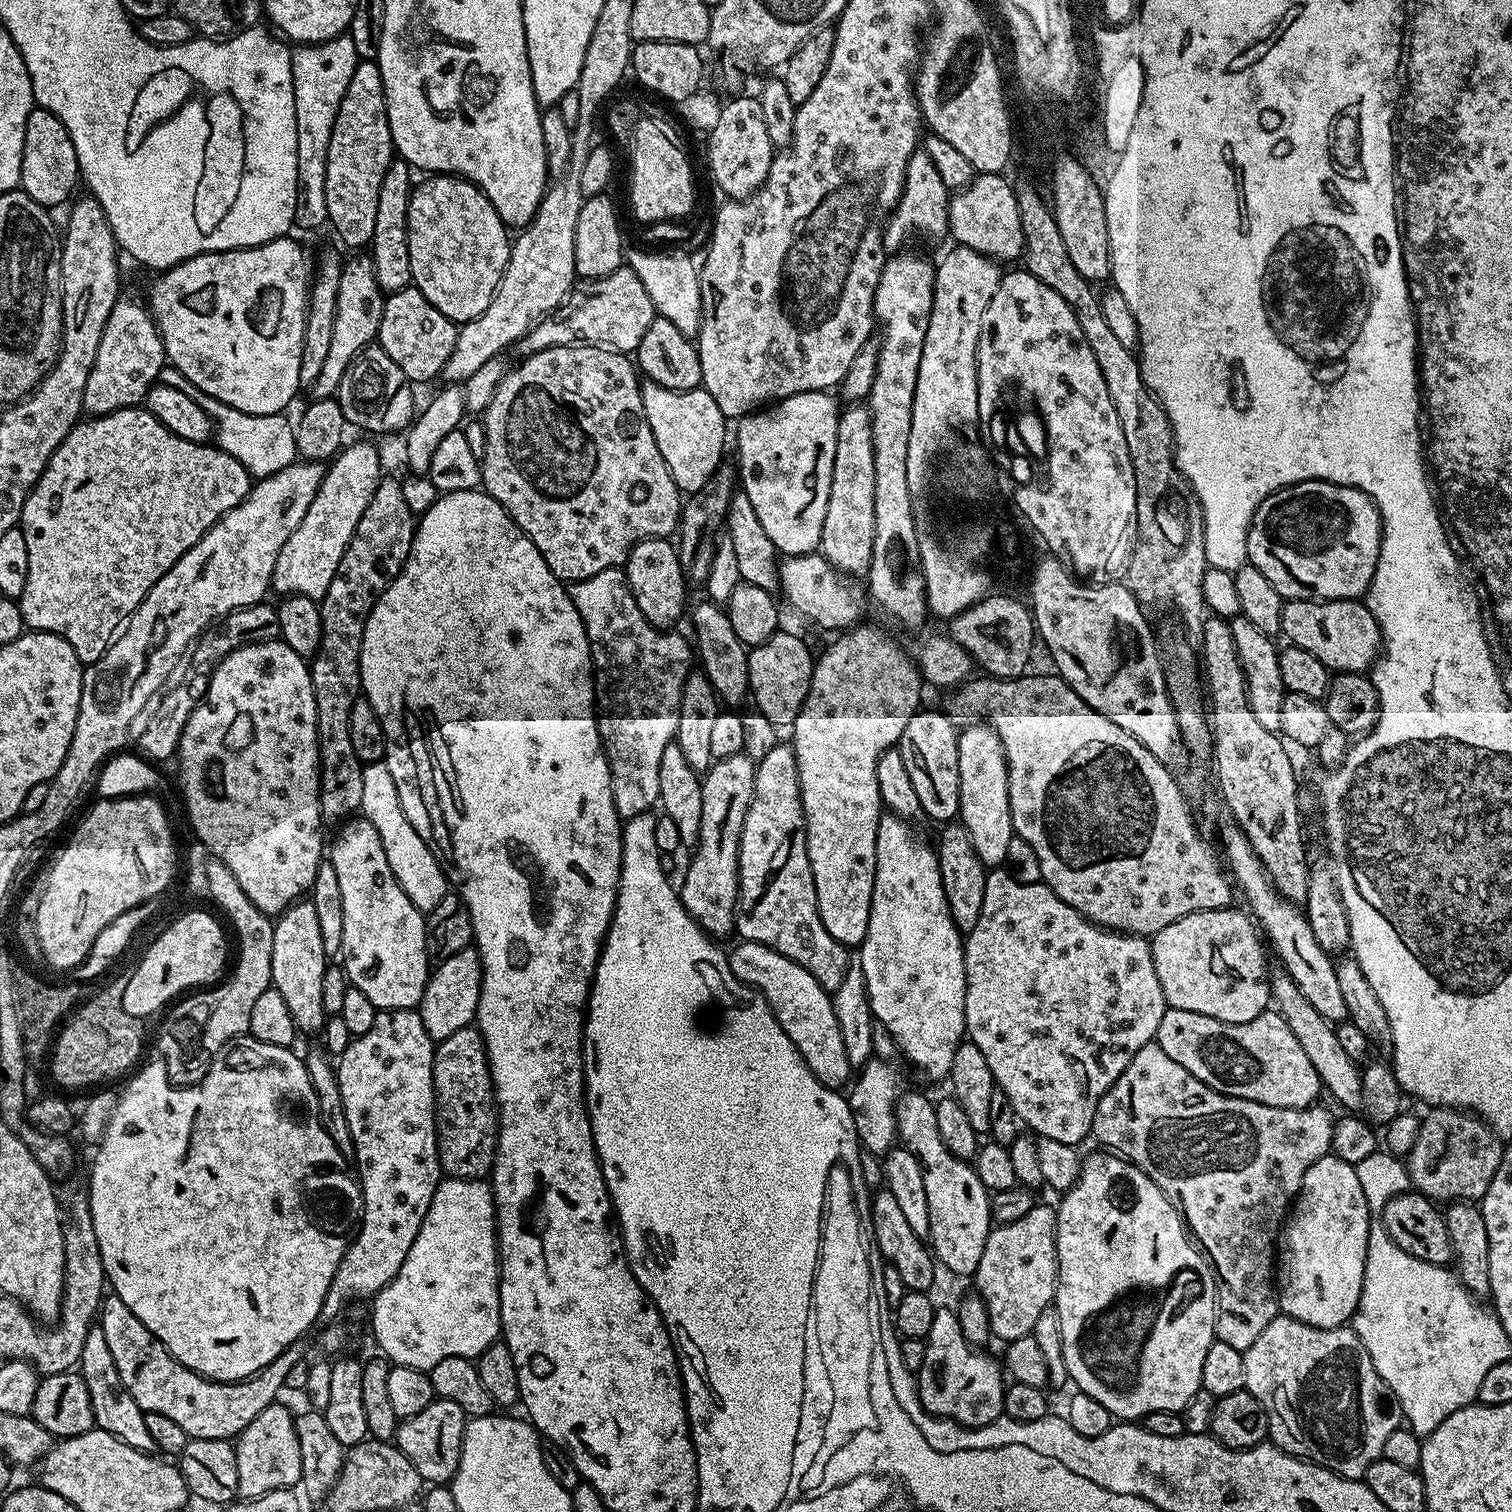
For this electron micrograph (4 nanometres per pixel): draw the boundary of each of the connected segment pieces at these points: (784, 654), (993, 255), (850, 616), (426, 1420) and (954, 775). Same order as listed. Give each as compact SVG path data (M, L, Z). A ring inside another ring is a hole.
M777 630L764 644L757 644L748 654L748 686L751 699L756 699L755 711L777 726L790 726L796 721L796 715L804 704L808 693L808 683L812 681L814 656L808 653L808 648L792 632Z
M981 172L973 175L964 188L959 189L948 202L948 232L961 249L977 251L997 262L1021 259L1024 251L1022 218L1018 214L1016 189L1004 181L1003 175Z
M822 554L789 556L780 565L779 591L820 628L848 630L859 625L864 611L870 608L870 597L859 579L844 575Z
M433 1398L430 1406L426 1406L426 1410L422 1410L419 1414L414 1414L414 1418L401 1420L397 1423L394 1443L396 1447L402 1450L402 1454L406 1454L406 1458L410 1458L414 1470L418 1470L421 1481L428 1483L429 1480L429 1485L444 1486L456 1477L456 1472L460 1468L465 1431L466 1417L462 1406L458 1406L458 1402Z
M921 710L906 722L906 730L902 730L899 742L902 762L906 762L906 771L910 773L910 783L918 793L918 802L922 802L922 810L927 819L940 820L939 822L952 822L960 815L960 779L958 778L958 728L955 728L953 717L940 712L927 712Z

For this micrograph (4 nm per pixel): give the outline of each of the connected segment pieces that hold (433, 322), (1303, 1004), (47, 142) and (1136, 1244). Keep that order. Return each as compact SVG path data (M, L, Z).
M409 286L385 299L378 346L398 362L398 370L408 380L420 385L443 373L454 350L457 331L457 325L446 314L439 312L414 286Z
M1278 970L1271 975L1269 984L1271 986L1271 999L1276 1005L1277 1011L1283 1017L1290 1030L1294 1031L1294 1036L1302 1045L1302 1050L1306 1053L1306 1058L1314 1065L1314 1070L1318 1071L1321 1085L1323 1089L1332 1094L1338 1103L1342 1104L1347 1111L1354 1112L1363 1107L1363 1099L1361 1097L1361 1078L1363 1073L1359 1065L1353 1061L1346 1050L1339 1045L1338 1036L1335 1027L1328 1023L1328 1020L1322 1018L1306 1001L1305 995L1298 990L1298 986L1294 985L1287 972Z
M33 107L31 114L26 118L20 188L30 198L34 198L34 202L52 210L55 209L55 204L62 203L64 199L67 201L73 195L71 192L75 190L79 180L78 158L66 126L62 126L60 119L50 110Z
M1096 1150L1093 1156L1085 1155L1080 1165L1080 1176L1074 1186L1059 1197L1056 1208L1056 1298L1054 1307L1062 1330L1062 1354L1066 1362L1068 1379L1077 1389L1097 1402L1120 1422L1140 1422L1158 1410L1183 1413L1184 1408L1202 1388L1202 1365L1206 1363L1206 1350L1216 1339L1216 1280L1204 1257L1192 1243L1180 1213L1158 1190L1158 1186L1137 1164L1124 1159L1111 1150Z

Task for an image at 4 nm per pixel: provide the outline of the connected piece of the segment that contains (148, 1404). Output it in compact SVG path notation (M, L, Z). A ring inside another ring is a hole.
M114 1294L105 1295L98 1313L98 1326L106 1334L110 1355L126 1390L138 1402L142 1411L166 1414L173 1422L178 1422L186 1430L189 1438L218 1438L232 1440L262 1414L271 1404L277 1403L279 1392L286 1382L286 1373L294 1367L294 1362L305 1359L306 1353L299 1343L291 1344L270 1366L248 1377L246 1380L207 1380L204 1376L182 1366L162 1346L162 1342L142 1326L142 1322Z

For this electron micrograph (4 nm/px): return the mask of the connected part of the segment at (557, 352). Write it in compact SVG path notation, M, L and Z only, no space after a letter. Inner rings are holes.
M579 342L543 349L533 356L521 359L515 366L517 368L513 367L502 378L493 400L482 416L486 426L486 454L482 461L480 478L483 491L494 497L508 511L513 522L532 539L534 546L538 546L552 573L565 582L585 580L594 574L602 574L602 570L607 568L621 567L639 540L671 537L678 528L678 505L681 503L682 493L658 450L658 442L654 442L654 430L650 430L650 422L646 422L640 393L642 380L638 375L637 365L625 353L610 347Z

